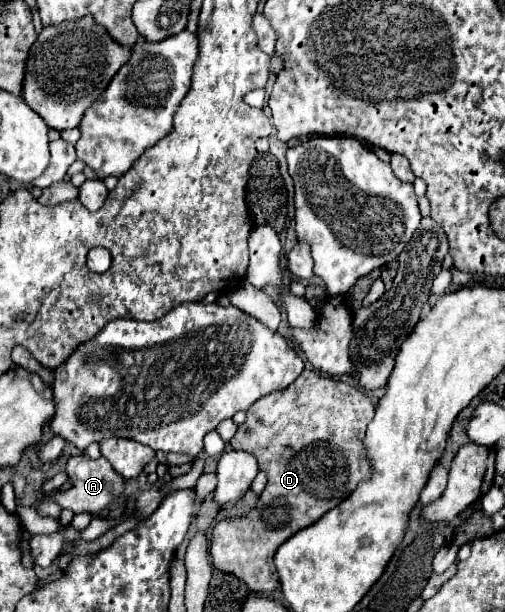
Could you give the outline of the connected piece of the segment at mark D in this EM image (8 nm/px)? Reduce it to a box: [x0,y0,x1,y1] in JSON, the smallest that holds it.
[210,370,374,594]

